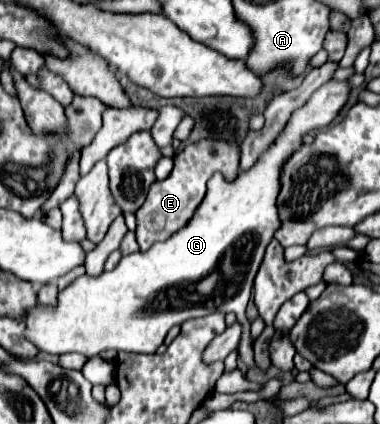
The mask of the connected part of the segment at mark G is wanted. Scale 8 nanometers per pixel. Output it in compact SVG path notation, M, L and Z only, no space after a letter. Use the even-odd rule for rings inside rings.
M327 82L323 88L315 90L315 94L301 106L297 112L291 114L285 128L279 132L275 142L259 156L259 160L249 168L241 170L235 180L223 180L223 174L213 174L207 182L207 194L203 202L197 206L191 220L179 228L171 238L163 242L155 242L147 252L135 252L123 256L121 262L111 272L101 272L99 276L83 274L73 280L65 290L59 290L55 306L37 304L29 308L23 316L25 330L23 336L31 340L39 350L49 354L67 354L79 352L87 358L97 356L105 350L123 350L123 352L139 352L139 354L153 354L159 344L163 344L167 332L175 324L183 324L189 318L207 316L211 312L235 312L237 320L247 320L245 308L251 298L253 278L259 270L263 260L265 248L271 242L273 234L281 226L279 210L277 210L277 196L281 190L281 170L283 164L303 146L303 136L311 130L319 130L329 126L339 110L345 106L349 98L349 84L343 82ZM203 278L215 278L215 298L199 298L197 284Z

